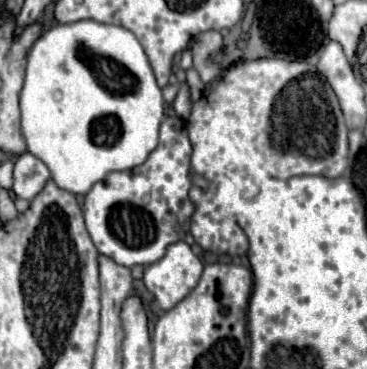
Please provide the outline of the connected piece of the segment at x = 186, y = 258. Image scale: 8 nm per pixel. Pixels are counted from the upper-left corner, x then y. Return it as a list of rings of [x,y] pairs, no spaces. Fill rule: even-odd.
[[[177,241],[167,247],[163,259],[145,267],[143,281],[155,295],[157,305],[163,311],[169,311],[197,285],[201,271],[201,259],[185,241]]]

